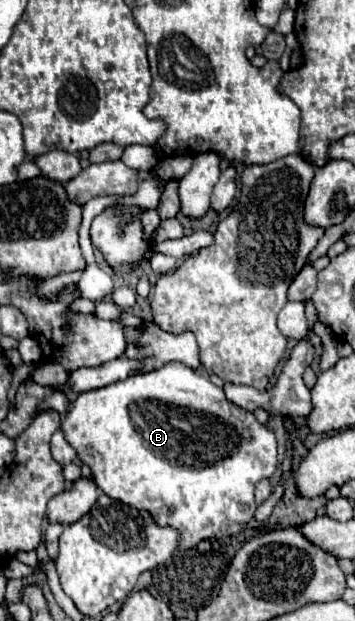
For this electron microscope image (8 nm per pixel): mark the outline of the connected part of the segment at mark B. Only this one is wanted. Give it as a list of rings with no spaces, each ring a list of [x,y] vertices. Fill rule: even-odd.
[[[173,362],[159,370],[139,372],[127,380],[81,392],[61,424],[65,440],[91,468],[95,484],[113,500],[119,500],[153,516],[157,526],[173,526],[179,532],[179,548],[195,548],[207,538],[229,538],[253,518],[255,484],[271,478],[279,466],[277,440],[271,428],[229,402],[221,388],[197,370]]]

